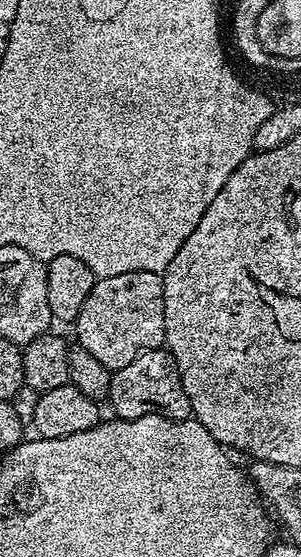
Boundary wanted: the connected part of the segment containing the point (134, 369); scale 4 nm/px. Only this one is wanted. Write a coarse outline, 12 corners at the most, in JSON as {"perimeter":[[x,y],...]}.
{"perimeter":[[155,348],[112,373],[117,417],[186,420],[178,366]]}

